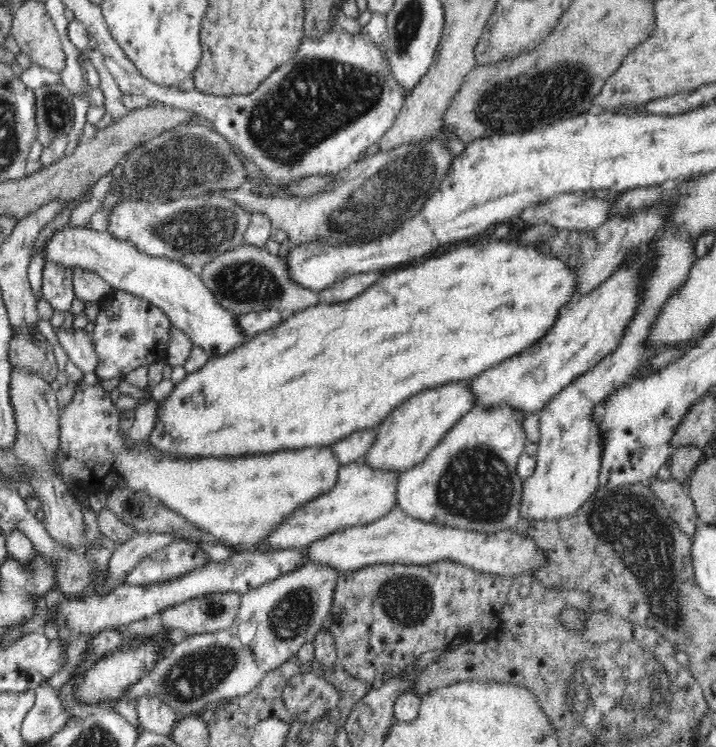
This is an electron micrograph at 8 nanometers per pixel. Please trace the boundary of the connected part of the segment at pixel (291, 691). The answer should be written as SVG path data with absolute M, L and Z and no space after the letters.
M300 672L288 679L283 690L283 704L296 718L312 722L320 720L341 699L339 689L314 672Z

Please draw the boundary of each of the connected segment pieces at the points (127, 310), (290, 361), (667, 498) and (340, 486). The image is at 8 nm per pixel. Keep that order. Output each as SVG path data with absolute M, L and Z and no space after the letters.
M124 290L112 292L100 306L100 314L98 314L96 324L94 324L94 336L91 337L92 345L98 356L97 370L94 371L98 379L122 377L135 368L148 367L148 364L158 362L158 354L166 352L166 348L169 348L168 344L171 341L173 326L171 319L148 300Z
M490 240L472 246L458 246L442 254L440 258L424 260L414 268L396 270L392 274L384 272L378 281L360 296L346 302L314 305L296 312L286 317L281 326L245 339L244 346L240 346L232 354L210 358L203 368L188 374L180 384L174 384L169 396L159 404L158 420L150 436L150 445L160 450L160 453L171 454L172 457L207 457L208 455L226 457L228 454L236 456L242 454L240 450L268 452L268 450L276 450L276 446L288 446L292 449L311 446L330 447L332 443L357 431L376 428L397 406L415 394L448 385L450 382L471 380L485 370L534 347L544 334L552 330L562 310L578 299L576 278L578 273L558 257L538 252L534 246L522 246L506 240Z
M656 477L650 478L646 484L654 490L657 497L664 503L681 532L692 538L700 522L692 497L686 488L687 485L672 478L660 480Z
M357 461L339 466L337 481L332 490L310 499L303 505L296 506L289 518L284 518L270 536L262 542L270 548L304 549L312 542L320 541L342 528L374 522L397 504L396 490L399 474L389 470L373 470L364 462Z

